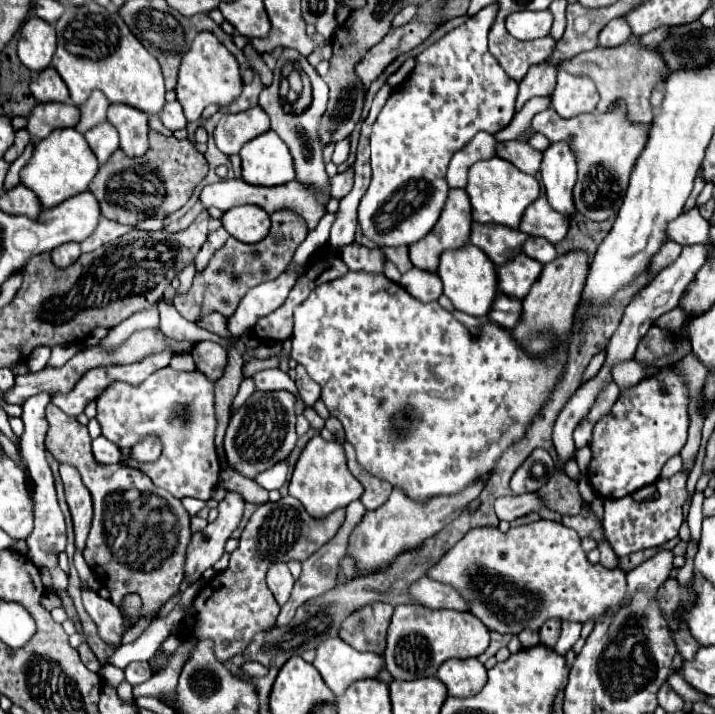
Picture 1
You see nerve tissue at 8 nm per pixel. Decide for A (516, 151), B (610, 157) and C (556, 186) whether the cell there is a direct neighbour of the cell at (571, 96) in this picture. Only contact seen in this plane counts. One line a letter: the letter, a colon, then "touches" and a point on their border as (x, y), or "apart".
A: apart
B: touches (570, 117)
C: apart

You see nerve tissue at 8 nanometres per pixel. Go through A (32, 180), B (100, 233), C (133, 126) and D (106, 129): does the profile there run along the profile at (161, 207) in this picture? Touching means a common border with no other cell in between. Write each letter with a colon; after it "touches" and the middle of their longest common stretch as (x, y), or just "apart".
A: touches (93, 177)
B: touches (117, 221)
C: touches (140, 155)
D: touches (109, 158)

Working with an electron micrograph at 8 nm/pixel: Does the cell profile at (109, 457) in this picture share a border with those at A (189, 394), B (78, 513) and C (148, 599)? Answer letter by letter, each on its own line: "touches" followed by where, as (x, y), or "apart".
A: touches (111, 441)
B: apart
C: touches (97, 460)

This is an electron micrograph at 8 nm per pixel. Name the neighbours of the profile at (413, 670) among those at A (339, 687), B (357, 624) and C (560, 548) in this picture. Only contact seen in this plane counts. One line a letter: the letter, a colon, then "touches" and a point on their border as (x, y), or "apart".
A: touches (384, 660)
B: touches (387, 630)
C: touches (479, 619)

